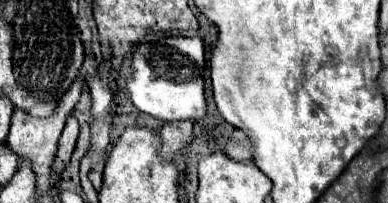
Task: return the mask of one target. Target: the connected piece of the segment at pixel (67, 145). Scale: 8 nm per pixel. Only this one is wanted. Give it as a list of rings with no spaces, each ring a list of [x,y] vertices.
[[[73,116],[67,118],[67,124],[63,128],[63,134],[59,138],[59,150],[57,150],[57,160],[67,166],[69,160],[71,160],[71,154],[75,150],[75,142],[77,142],[77,136],[79,136],[79,124]]]

